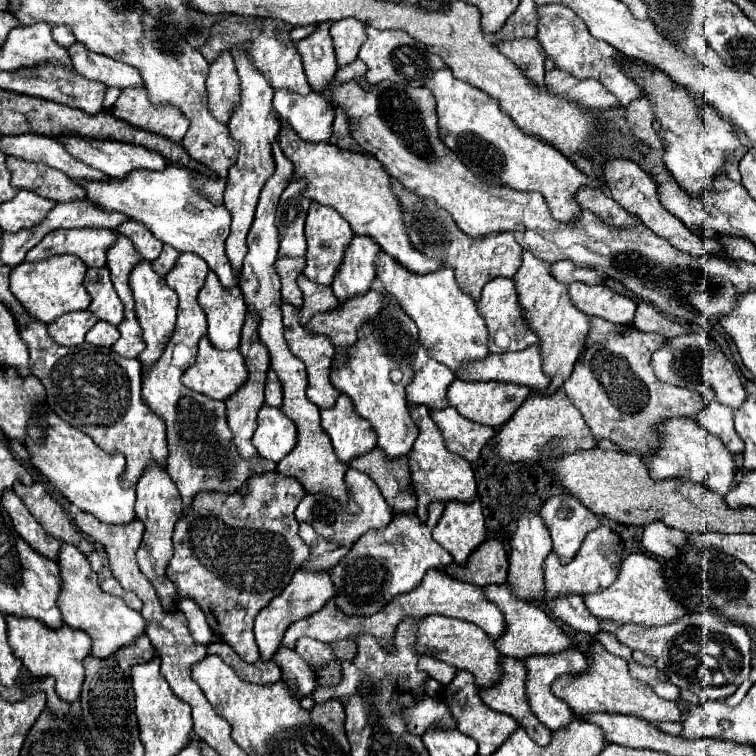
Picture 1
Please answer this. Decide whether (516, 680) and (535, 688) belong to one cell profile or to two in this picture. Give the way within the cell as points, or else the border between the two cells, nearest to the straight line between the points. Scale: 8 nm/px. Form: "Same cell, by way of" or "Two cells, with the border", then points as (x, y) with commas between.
Two cells, with the border (521, 659), (526, 667), (528, 704), (532, 712), (538, 717), (538, 720), (551, 731)

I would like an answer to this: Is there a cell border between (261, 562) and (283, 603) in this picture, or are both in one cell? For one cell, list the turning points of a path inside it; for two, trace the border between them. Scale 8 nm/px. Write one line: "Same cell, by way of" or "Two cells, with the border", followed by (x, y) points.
Two cells, with the border (261, 659), (253, 631), (255, 617), (286, 588), (291, 582), (291, 577), (294, 577), (294, 574), (302, 566)

